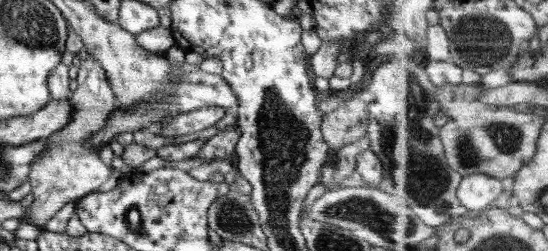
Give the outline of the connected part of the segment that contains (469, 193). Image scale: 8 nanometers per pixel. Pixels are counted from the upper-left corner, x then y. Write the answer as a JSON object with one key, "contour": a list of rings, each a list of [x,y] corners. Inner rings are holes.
{"contour":[[[475,173],[465,176],[459,189],[459,196],[462,203],[470,209],[481,211],[497,203],[498,197],[508,189],[505,183],[506,181],[502,178],[485,173]]]}

